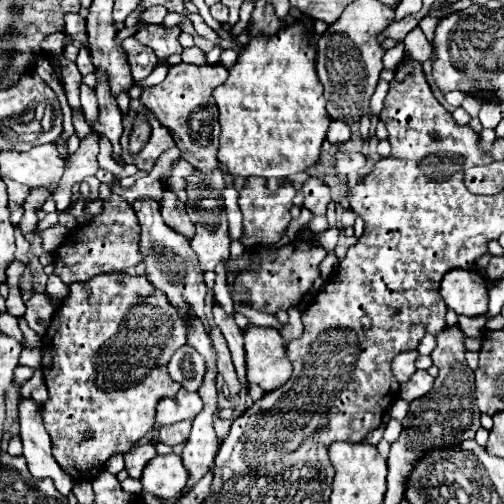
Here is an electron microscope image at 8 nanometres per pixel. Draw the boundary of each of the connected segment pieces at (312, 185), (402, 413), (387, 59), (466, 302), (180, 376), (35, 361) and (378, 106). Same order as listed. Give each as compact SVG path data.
M308 178L302 186L302 192L304 192L302 208L308 208L314 216L326 214L326 206L332 200L332 196L330 196L330 188L324 186L320 178Z
M394 400L394 404L390 406L390 410L388 410L388 414L390 414L390 418L396 418L396 420L404 420L406 418L406 414L408 414L408 408L410 408L410 404L406 402L406 400Z
M398 41L398 46L385 52L383 57L383 64L385 70L394 70L399 63L403 61L404 56L404 41Z
M450 270L440 284L440 296L456 314L474 318L488 310L488 286L478 272Z
M184 344L170 360L168 372L172 380L180 382L188 392L198 392L200 382L204 382L204 358L190 346Z
M23 348L19 358L19 365L40 368L40 362L42 362L42 352L40 352L40 350Z
M382 79L379 80L379 83L370 101L371 112L373 114L379 114L382 111L388 90L389 82Z

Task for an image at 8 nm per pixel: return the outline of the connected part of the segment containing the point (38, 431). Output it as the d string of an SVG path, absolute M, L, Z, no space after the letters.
M32 398L20 400L20 438L24 444L22 456L26 458L28 472L38 480L50 478L56 490L68 496L74 486L74 480L62 468L58 468L52 454L50 436L44 430L40 418L40 406Z

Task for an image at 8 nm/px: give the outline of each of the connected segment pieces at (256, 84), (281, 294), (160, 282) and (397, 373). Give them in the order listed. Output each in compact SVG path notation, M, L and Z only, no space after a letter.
M302 20L282 26L274 36L254 36L238 54L236 64L228 68L226 82L214 90L214 100L220 110L222 126L218 160L232 176L264 176L268 188L276 190L286 176L302 172L318 160L330 118L324 108L326 98L322 96L322 84L316 76L316 46L312 46L310 28Z
M296 240L294 244L282 246L278 250L258 250L260 260L260 272L256 276L256 262L250 264L250 268L236 276L232 292L242 292L242 288L250 294L248 300L242 300L240 304L248 304L250 308L276 314L278 310L288 310L292 306L300 306L302 296L312 288L314 280L320 276L320 262L324 260L326 250L320 248L314 240Z
M138 200L132 208L138 216L140 254L142 254L144 266L146 266L148 282L152 282L156 288L160 288L170 298L170 302L176 306L176 310L182 318L184 318L184 312L192 312L192 316L204 318L204 298L206 298L208 288L204 284L204 276L202 276L202 270L198 266L196 254L190 248L190 240L172 232L164 224L156 202Z
M413 350L403 352L394 358L391 364L392 372L399 384L407 382L416 371L415 361L418 356L418 351Z

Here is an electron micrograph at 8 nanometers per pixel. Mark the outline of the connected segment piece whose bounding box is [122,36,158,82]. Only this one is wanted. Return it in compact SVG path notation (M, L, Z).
M134 36L126 38L122 42L122 48L128 52L128 60L130 60L130 68L132 68L132 78L136 82L144 80L154 70L154 66L158 64L156 54L148 46L136 42Z

